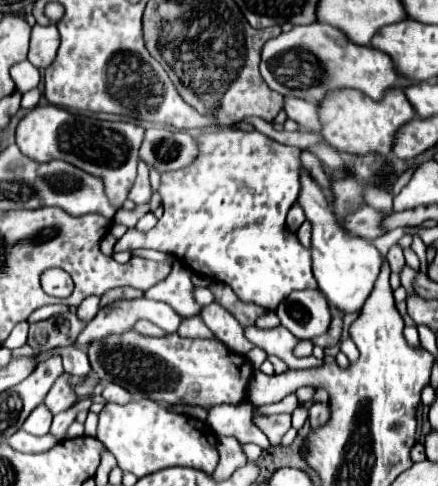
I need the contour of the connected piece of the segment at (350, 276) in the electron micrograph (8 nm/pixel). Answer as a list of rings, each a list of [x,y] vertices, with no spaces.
[[[305,168],[299,170],[299,182],[301,190],[297,204],[303,208],[307,220],[313,226],[311,256],[313,256],[313,274],[317,278],[319,290],[327,296],[329,304],[335,310],[343,314],[359,312],[363,302],[373,290],[373,284],[381,272],[381,264],[385,258],[369,240],[361,240],[359,236],[349,236],[349,232],[341,228],[341,222],[335,218],[325,192],[321,192],[321,186],[317,184],[317,180],[313,180],[313,176],[309,176],[309,172],[305,172]]]

